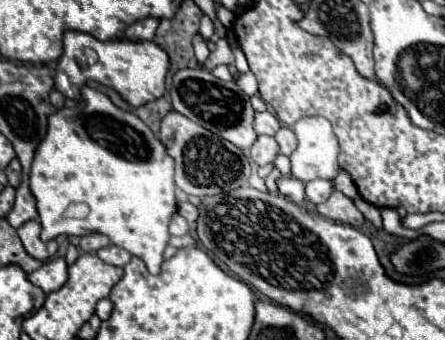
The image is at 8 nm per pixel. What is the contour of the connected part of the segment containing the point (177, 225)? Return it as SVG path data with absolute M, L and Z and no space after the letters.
M174 214L172 216L172 222L170 222L170 234L184 236L186 232L188 232L188 222L180 214Z

